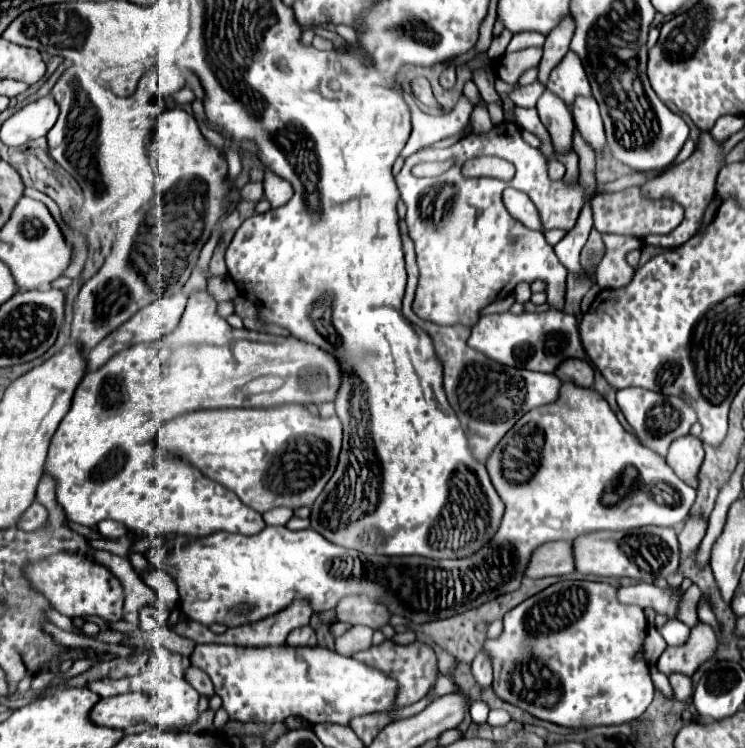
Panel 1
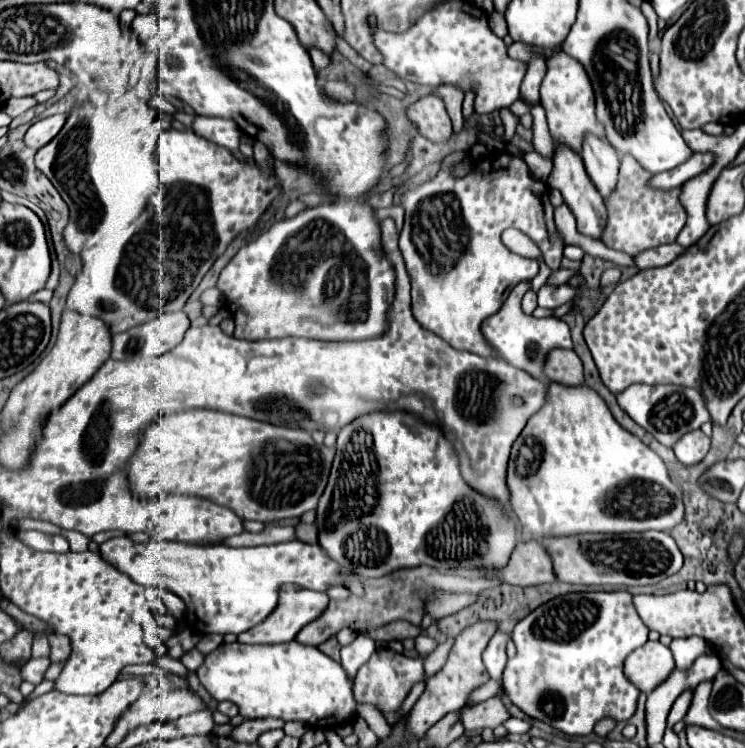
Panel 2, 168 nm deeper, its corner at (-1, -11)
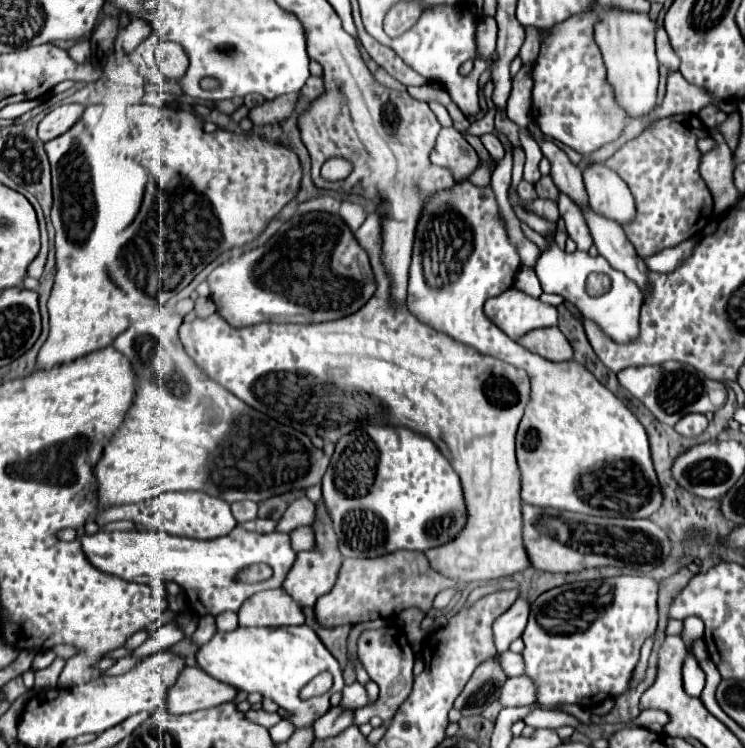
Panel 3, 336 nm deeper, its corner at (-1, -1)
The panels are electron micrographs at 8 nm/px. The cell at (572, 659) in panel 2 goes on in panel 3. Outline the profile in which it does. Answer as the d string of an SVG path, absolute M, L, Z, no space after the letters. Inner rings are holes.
M615 576L615 578L605 578L605 580L589 580L589 582L573 582L573 584L565 584L565 586L557 586L553 590L543 592L533 604L531 604L531 614L529 614L529 624L523 632L523 642L525 642L525 650L523 650L523 658L525 658L525 674L529 678L533 678L537 682L537 702L543 708L557 708L561 704L581 704L581 706L595 706L605 698L617 698L623 692L627 692L629 682L631 682L631 674L639 662L639 650L645 642L645 638L649 638L651 634L655 634L657 628L657 590L659 584L649 578L649 576Z

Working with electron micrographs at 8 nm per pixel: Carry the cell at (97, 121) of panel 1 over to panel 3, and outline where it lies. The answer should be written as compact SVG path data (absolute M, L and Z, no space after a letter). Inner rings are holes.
M83 122L47 142L45 150L53 174L51 222L55 226L57 272L47 302L49 336L37 356L37 368L51 368L101 350L129 328L131 314L127 296L111 282L91 248L95 248L93 244L101 230L109 230L109 236L117 236L133 222L147 184L147 170L143 166L111 152L111 146L109 152L101 152L101 142L87 132Z

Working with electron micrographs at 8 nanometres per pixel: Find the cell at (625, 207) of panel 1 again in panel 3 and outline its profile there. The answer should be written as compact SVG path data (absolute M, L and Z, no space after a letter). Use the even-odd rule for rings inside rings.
M695 114L669 116L669 118L653 122L637 138L625 142L611 158L605 160L605 166L615 170L627 182L631 194L635 196L637 216L635 216L633 224L625 228L625 232L641 258L649 258L665 248L681 244L683 240L699 234L705 228L705 224L711 220L713 196L709 194L709 188L705 186L705 180L699 174L701 152L697 148L697 140L707 138L707 136L709 136L709 128L699 120L699 116L695 116Z

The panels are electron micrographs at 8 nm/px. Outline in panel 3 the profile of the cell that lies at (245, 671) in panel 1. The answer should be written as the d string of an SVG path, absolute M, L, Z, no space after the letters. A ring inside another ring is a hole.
M307 624L301 626L281 626L281 628L243 628L237 626L231 632L217 632L207 644L197 650L197 664L213 678L231 684L247 694L259 692L273 698L283 710L289 712L289 722L299 730L311 726L321 714L331 708L331 694L343 690L343 676L339 662L323 646L315 630ZM323 670L333 674L333 686L321 696L301 700L299 690L311 682Z

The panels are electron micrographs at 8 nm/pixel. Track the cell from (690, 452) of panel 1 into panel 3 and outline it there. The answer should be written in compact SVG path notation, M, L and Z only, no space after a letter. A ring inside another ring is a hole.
M685 414L685 418L681 418L681 422L675 424L675 430L687 438L699 436L705 428L707 428L707 418L703 414Z

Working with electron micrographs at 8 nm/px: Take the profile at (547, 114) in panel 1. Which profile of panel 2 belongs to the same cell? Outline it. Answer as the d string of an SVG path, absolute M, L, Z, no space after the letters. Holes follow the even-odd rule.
M555 142L555 154L553 154L553 170L549 174L547 184L551 188L557 188L563 194L563 200L569 204L569 208L573 210L575 218L577 218L577 232L583 236L591 236L591 238L601 238L601 228L605 226L605 206L603 206L603 198L597 192L595 184L589 180L583 160L581 156L571 150L569 146Z

